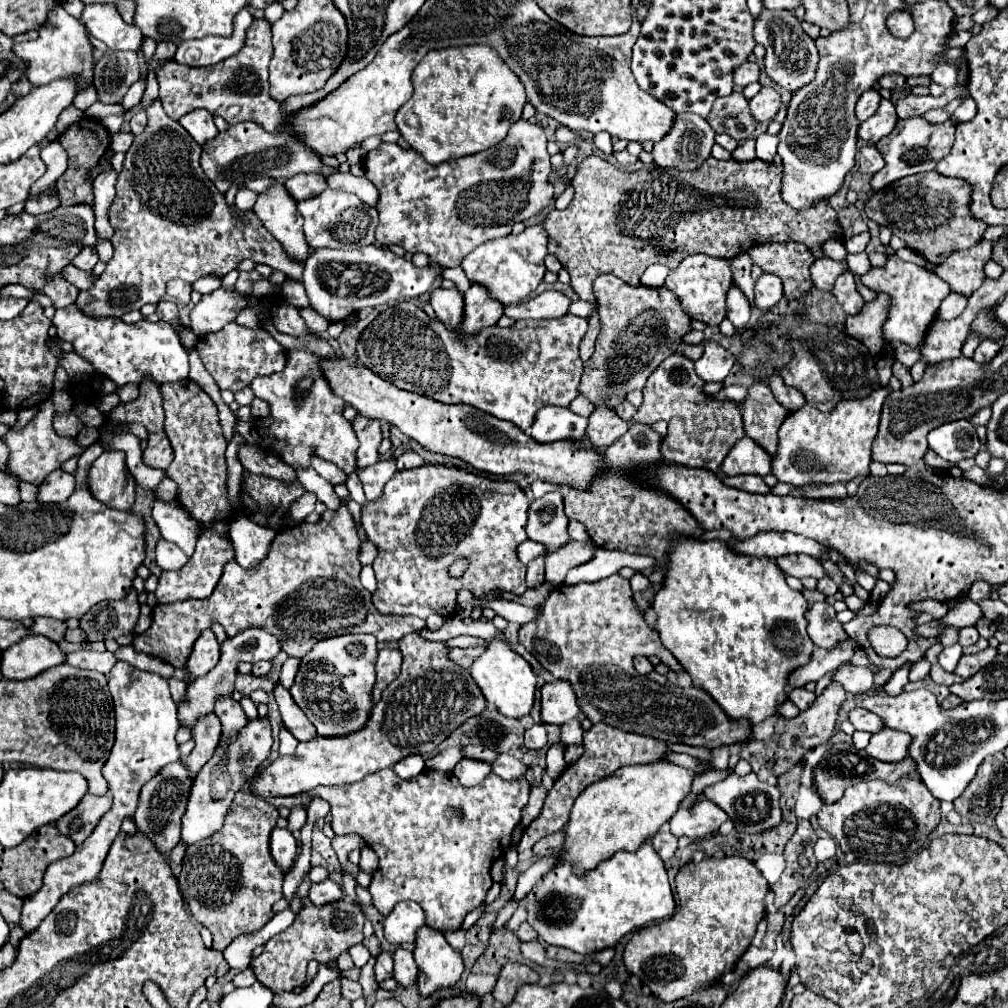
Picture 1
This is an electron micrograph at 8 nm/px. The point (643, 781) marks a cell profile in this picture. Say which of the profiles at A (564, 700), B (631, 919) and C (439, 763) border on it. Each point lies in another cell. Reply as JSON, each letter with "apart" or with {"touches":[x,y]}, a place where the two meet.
{"A":"apart","B":{"touches":[600,862]},"C":"apart"}

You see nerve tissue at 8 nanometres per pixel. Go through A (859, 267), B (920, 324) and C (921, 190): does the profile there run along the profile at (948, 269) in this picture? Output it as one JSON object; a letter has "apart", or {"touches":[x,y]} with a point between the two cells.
{"A":"apart","B":{"touches":[943,279]},"C":{"touches":[960,250]}}

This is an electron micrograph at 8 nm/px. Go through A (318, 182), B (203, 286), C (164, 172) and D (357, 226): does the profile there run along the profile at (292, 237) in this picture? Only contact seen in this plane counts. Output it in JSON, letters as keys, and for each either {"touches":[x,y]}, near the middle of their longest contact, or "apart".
{"A":{"touches":[288,192]},"B":"apart","C":{"touches":[275,237]},"D":{"touches":[302,226]}}

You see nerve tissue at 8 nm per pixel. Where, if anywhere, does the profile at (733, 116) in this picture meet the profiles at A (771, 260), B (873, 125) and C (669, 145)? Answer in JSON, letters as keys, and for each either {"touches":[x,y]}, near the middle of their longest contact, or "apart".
{"A":"apart","B":"apart","C":{"touches":[710,126]}}

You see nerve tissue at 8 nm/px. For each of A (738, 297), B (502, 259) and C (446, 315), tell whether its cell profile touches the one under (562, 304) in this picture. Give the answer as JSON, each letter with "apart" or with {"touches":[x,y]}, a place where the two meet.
{"A":"apart","B":{"touches":[517,303]},"C":"apart"}

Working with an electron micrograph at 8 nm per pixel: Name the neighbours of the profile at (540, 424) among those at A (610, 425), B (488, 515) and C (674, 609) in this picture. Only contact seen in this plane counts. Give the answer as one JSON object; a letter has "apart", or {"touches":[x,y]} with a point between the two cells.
{"A":{"touches":[585,429]},"B":"apart","C":"apart"}

